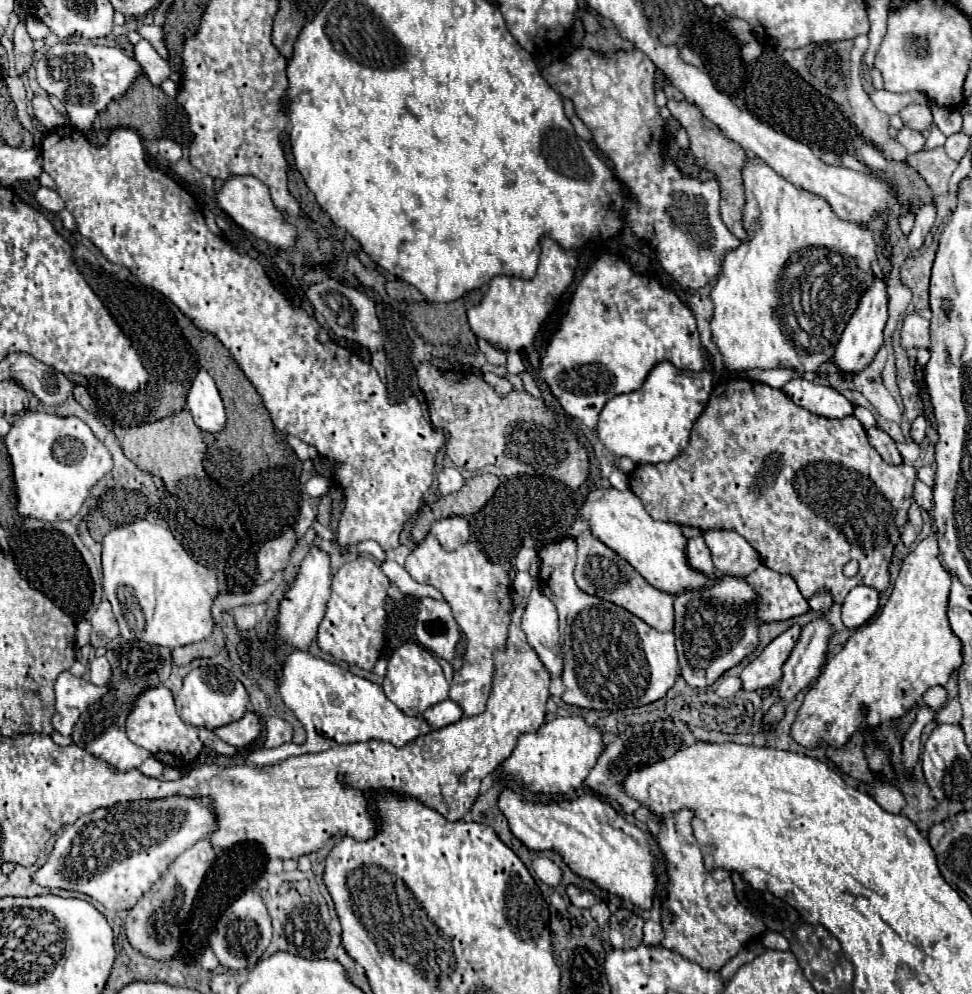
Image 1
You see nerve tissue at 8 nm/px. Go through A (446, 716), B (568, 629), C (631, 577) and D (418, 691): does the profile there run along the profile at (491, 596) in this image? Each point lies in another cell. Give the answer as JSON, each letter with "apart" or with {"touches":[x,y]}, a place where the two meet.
{"A":{"touches":[458,705]},"B":"apart","C":"apart","D":{"touches":[448,690]}}

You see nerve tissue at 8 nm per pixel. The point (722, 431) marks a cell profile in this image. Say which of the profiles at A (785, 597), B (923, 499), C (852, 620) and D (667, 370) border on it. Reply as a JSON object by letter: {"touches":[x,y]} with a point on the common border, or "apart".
{"A":{"touches":[788,575]},"B":{"touches":[913,490]},"C":{"touches":[860,585]},"D":{"touches":[689,436]}}

